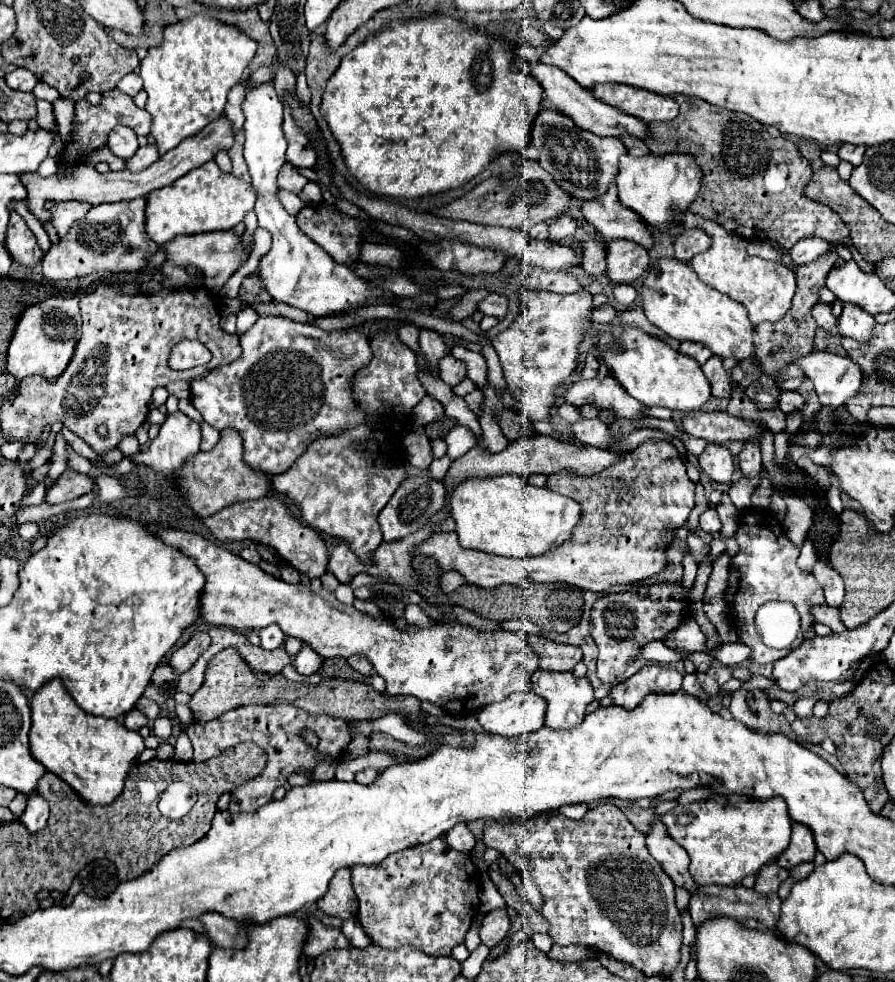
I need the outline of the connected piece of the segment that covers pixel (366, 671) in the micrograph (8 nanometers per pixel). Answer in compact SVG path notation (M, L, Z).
M351 655L347 661L349 661L349 665L351 665L355 671L359 671L359 673L365 675L365 677L369 677L371 671L373 671L373 665L369 663L369 659L367 659L365 655Z

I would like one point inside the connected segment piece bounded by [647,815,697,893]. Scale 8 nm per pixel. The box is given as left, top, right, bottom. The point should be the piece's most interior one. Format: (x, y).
(672, 857)

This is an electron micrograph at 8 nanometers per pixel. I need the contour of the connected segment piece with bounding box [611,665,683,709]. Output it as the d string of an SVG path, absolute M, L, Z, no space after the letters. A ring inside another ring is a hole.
M645 665L641 671L631 675L627 681L615 685L611 689L611 697L615 705L625 709L637 707L647 693L675 693L681 689L683 677L667 669L663 665Z

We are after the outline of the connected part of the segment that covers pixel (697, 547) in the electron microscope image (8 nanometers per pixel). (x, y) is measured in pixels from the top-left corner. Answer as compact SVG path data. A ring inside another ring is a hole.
M689 535L687 545L689 545L689 551L693 553L695 561L703 561L703 559L705 559L705 555L709 553L709 543L707 543L705 539L697 537L697 535Z

